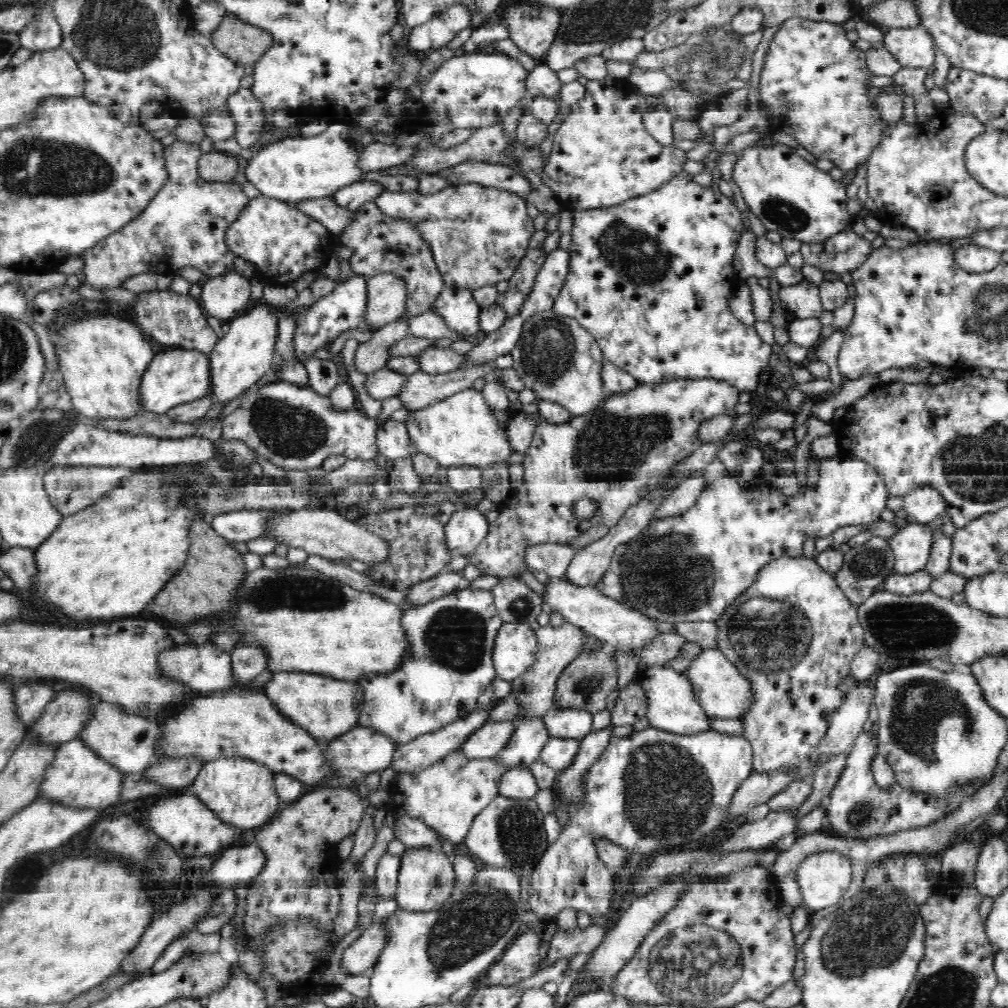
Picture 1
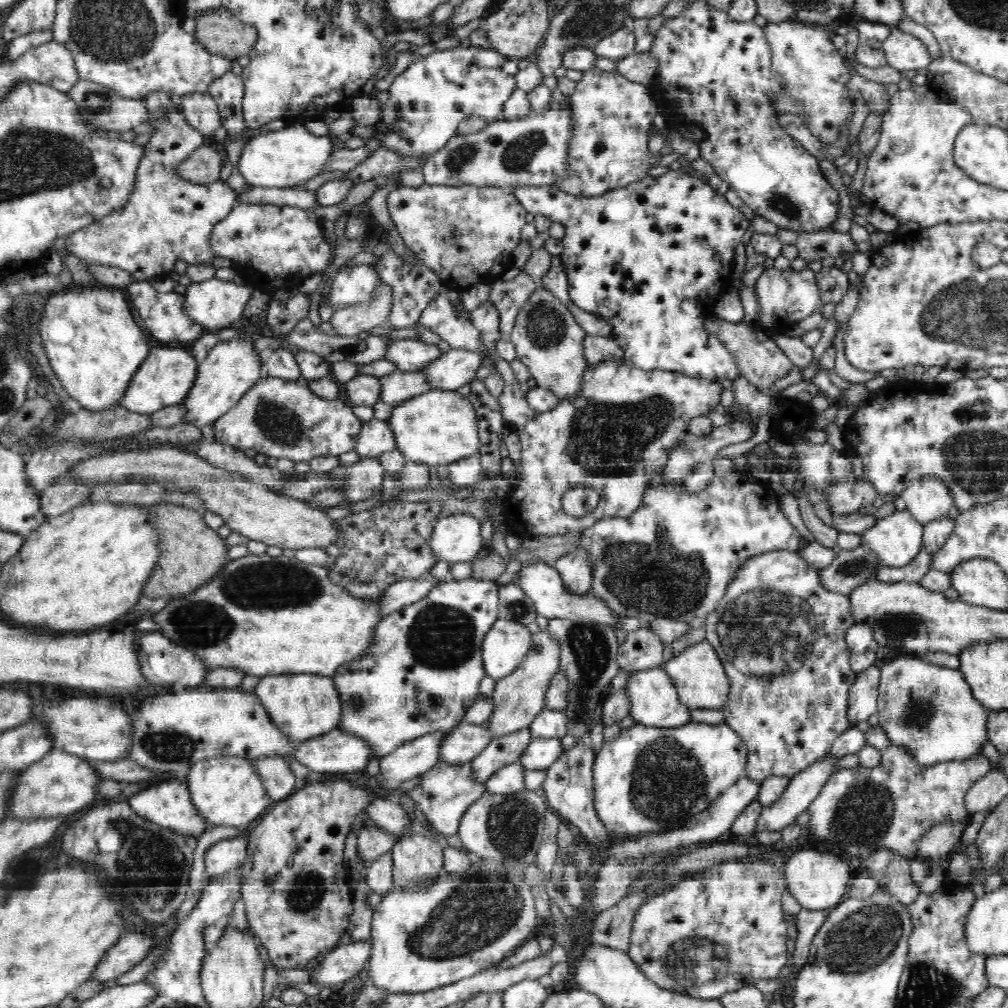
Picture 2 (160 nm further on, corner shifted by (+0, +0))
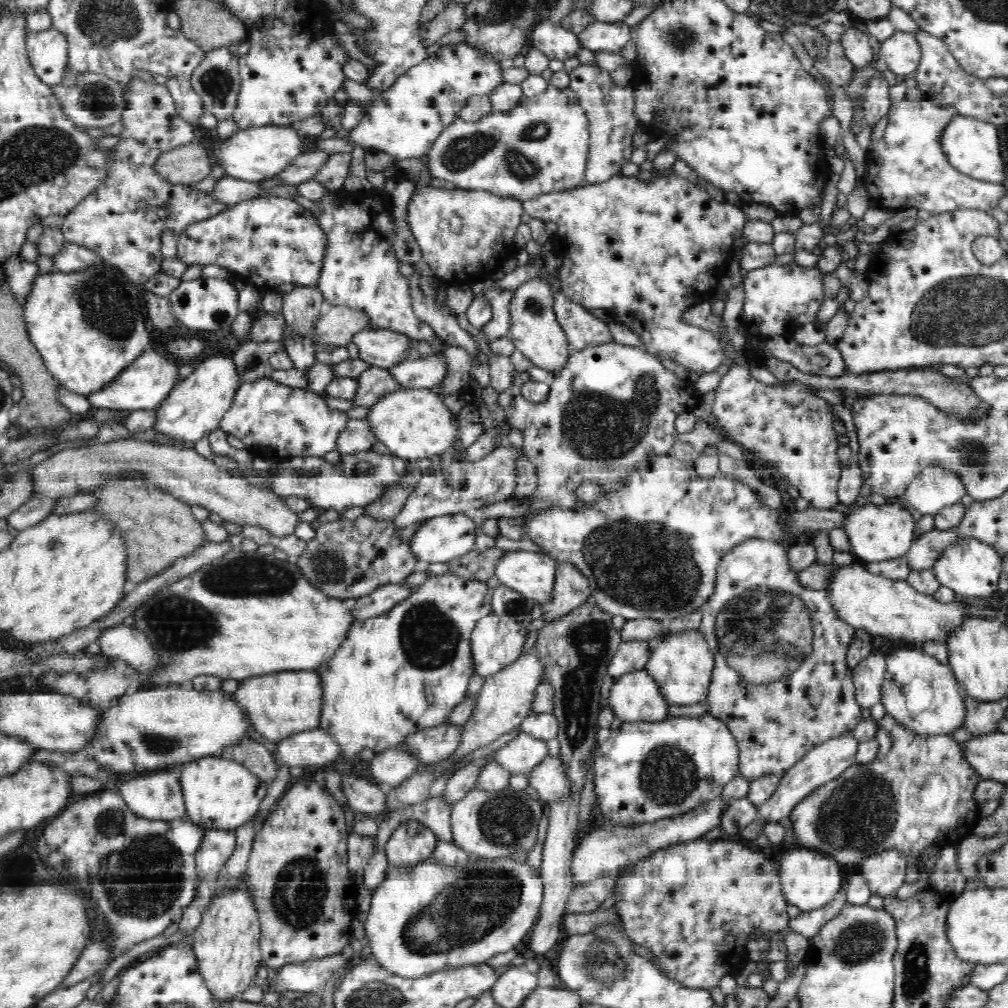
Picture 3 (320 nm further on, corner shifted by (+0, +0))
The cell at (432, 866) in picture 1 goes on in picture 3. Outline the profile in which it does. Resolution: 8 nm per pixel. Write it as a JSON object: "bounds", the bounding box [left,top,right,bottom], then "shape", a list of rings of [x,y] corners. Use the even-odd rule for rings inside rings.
{"bounds":[384,820,438,869],"shape":[[[412,820],[396,828],[384,851],[390,867],[409,869],[430,860],[438,844],[430,828]]]}

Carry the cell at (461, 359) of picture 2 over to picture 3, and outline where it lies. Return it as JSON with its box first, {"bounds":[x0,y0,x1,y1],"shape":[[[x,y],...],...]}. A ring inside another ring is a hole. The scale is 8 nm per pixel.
{"bounds":[387,357,448,389],"shape":[[[429,357],[404,360],[397,366],[387,368],[402,389],[431,389],[442,384],[446,378],[448,363],[445,357]]]}

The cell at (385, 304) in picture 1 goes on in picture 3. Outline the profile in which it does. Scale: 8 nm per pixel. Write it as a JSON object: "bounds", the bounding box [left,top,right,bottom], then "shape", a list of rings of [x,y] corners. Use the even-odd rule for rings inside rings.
{"bounds":[316,305,370,347],"shape":[[[346,305],[333,306],[316,322],[316,343],[320,347],[346,347],[370,323],[369,314]]]}

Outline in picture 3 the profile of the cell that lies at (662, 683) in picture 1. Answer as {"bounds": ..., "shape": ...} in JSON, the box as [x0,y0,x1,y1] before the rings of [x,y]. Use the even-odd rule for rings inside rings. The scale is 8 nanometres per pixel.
{"bounds":[607,669,671,723],"shape":[[[646,669],[615,677],[607,698],[615,717],[626,722],[656,723],[671,718],[660,684]]]}

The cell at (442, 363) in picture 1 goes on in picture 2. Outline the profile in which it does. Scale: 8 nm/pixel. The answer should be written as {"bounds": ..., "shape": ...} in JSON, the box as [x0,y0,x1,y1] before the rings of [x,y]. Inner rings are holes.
{"bounds":[384,338,442,372],"shape":[[[412,338],[390,339],[384,359],[394,365],[399,372],[418,371],[428,368],[442,358],[442,350],[434,344],[426,344]]]}

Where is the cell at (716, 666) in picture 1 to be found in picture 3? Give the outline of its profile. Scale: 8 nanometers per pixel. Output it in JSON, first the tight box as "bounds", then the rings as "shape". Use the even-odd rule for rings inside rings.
{"bounds":[644,629,714,706],"shape":[[[696,629],[670,632],[664,638],[654,641],[644,669],[660,684],[662,695],[670,705],[684,706],[708,698],[714,663],[714,655],[710,652],[704,635]]]}

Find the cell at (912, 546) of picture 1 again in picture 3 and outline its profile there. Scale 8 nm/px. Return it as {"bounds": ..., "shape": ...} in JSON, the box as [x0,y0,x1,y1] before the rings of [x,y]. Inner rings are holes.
{"bounds":[841,503,915,562],"shape":[[[867,503],[863,507],[854,508],[845,514],[841,524],[848,537],[850,552],[863,562],[882,562],[890,559],[900,559],[908,552],[915,539],[912,532],[915,528],[910,511],[897,504],[874,505]]]}

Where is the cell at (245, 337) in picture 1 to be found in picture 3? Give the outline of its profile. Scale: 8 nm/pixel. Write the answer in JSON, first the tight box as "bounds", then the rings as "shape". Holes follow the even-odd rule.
{"bounds":[153,356,242,442],"shape":[[[216,356],[208,360],[200,361],[192,374],[182,380],[169,394],[169,398],[156,407],[156,422],[153,429],[160,434],[166,434],[173,440],[184,442],[198,442],[206,438],[229,411],[234,396],[242,386],[241,376],[237,372],[236,365],[232,364],[232,358]]]}

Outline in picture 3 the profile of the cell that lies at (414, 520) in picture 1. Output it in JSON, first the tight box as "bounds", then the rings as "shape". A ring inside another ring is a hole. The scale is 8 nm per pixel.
{"bounds":[293,515,416,601],"shape":[[[359,515],[355,520],[341,518],[328,522],[315,530],[316,535],[312,540],[306,542],[306,550],[293,560],[300,565],[301,571],[305,573],[306,580],[312,581],[318,589],[330,597],[343,598],[353,601],[360,596],[369,596],[384,584],[402,583],[404,578],[414,570],[416,557],[410,554],[412,546],[402,546],[400,532],[394,530],[394,519]]]}

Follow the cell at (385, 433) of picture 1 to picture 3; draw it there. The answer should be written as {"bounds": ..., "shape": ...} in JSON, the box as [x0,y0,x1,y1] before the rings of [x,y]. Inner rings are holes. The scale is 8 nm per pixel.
{"bounds":[338,418,377,455],"shape":[[[350,418],[338,438],[338,451],[341,455],[354,455],[356,452],[370,451],[370,448],[377,446],[377,442],[368,420]]]}

